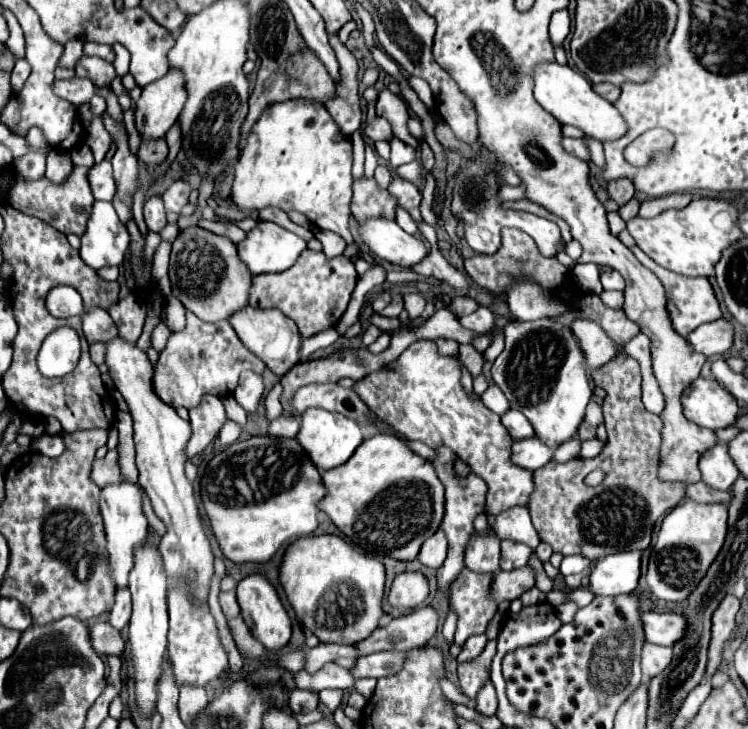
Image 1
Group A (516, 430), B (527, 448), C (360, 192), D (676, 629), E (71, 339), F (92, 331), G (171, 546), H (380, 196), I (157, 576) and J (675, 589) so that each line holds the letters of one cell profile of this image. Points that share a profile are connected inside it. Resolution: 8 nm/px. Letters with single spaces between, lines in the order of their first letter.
A
B
C H
D
E
F
G
I
J

